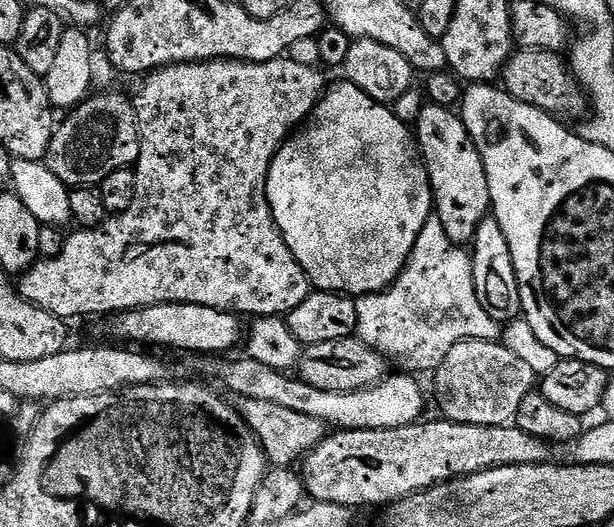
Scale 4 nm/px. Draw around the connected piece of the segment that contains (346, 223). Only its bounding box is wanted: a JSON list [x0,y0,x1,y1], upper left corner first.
[267,81,434,297]

